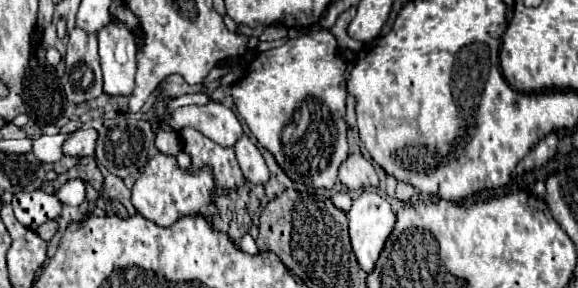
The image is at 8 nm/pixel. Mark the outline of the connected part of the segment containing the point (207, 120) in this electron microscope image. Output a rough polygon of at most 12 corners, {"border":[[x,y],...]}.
{"border":[[214,100],[164,118],[164,130],[192,126],[232,148],[244,134],[236,114]]}

